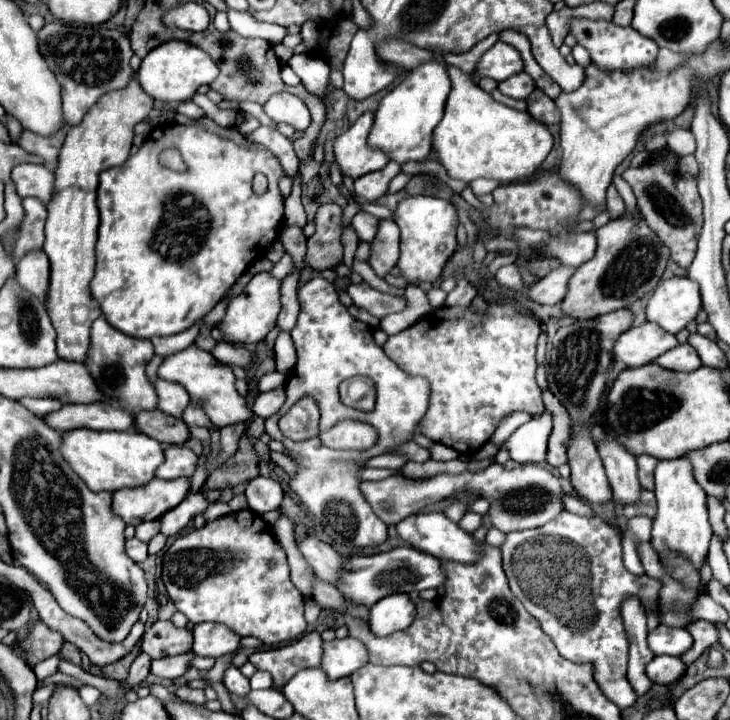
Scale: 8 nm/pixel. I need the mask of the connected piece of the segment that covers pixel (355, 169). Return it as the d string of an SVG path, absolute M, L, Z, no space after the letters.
M366 112L344 134L340 134L336 138L334 158L338 162L342 176L356 180L368 172L380 170L388 164L388 156L384 152L370 150L366 144L372 122L374 122L374 114Z

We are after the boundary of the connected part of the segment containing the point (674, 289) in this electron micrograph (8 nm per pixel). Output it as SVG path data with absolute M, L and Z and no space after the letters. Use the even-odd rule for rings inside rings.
M674 276L662 280L654 290L646 306L646 318L666 332L676 334L678 328L686 328L686 324L696 318L700 306L702 300L698 284L686 276Z

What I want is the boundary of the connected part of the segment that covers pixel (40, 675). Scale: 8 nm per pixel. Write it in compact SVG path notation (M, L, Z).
M58 653L35 666L34 673L36 674L38 684L41 684L47 677L58 671L58 664L62 658L62 655Z

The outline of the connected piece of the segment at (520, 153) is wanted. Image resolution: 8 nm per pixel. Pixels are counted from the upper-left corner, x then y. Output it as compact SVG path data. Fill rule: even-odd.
M440 56L440 62L446 66L446 72L452 80L452 92L448 94L446 108L444 108L444 118L442 122L434 128L434 150L438 156L438 162L446 168L450 178L458 178L464 182L472 182L476 178L494 178L502 184L508 182L518 182L536 176L540 170L544 158L552 150L552 134L546 130L546 126L538 120L534 120L528 112L516 112L500 102L496 102L488 92L484 92L472 78L470 74L462 72L460 68L444 62Z

